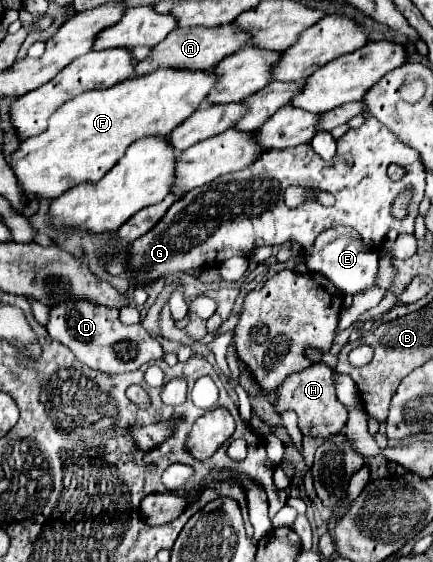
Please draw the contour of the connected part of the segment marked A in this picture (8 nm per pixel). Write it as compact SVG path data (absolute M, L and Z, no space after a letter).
M196 26L196 28L176 28L174 32L170 32L158 46L152 48L152 52L148 54L146 60L138 62L132 76L144 76L144 74L152 74L160 68L174 68L174 70L210 70L210 66L214 66L214 62L220 62L224 56L234 54L236 50L240 50L246 44L246 38L250 38L250 34L242 34L242 30L238 30L236 26L218 26L218 28L204 28L204 26Z

